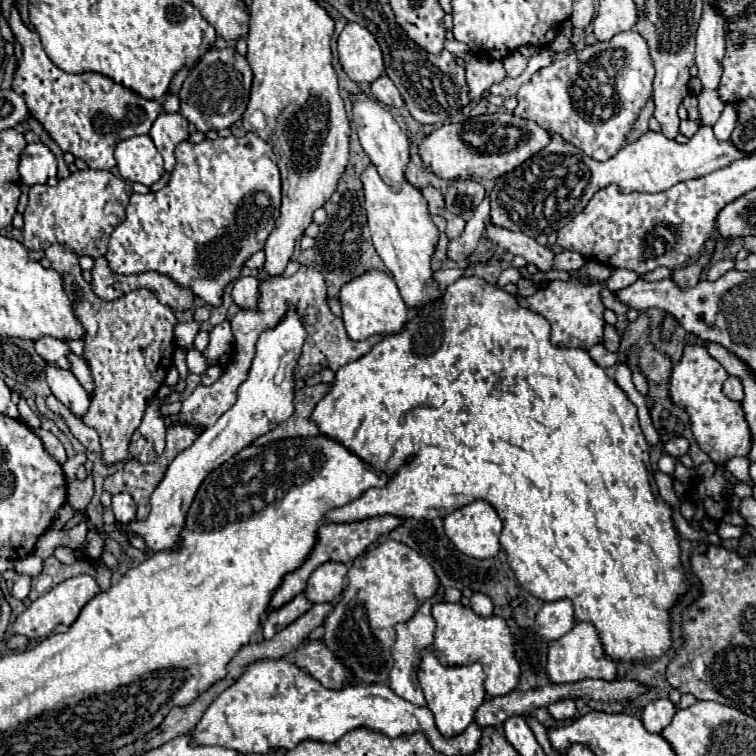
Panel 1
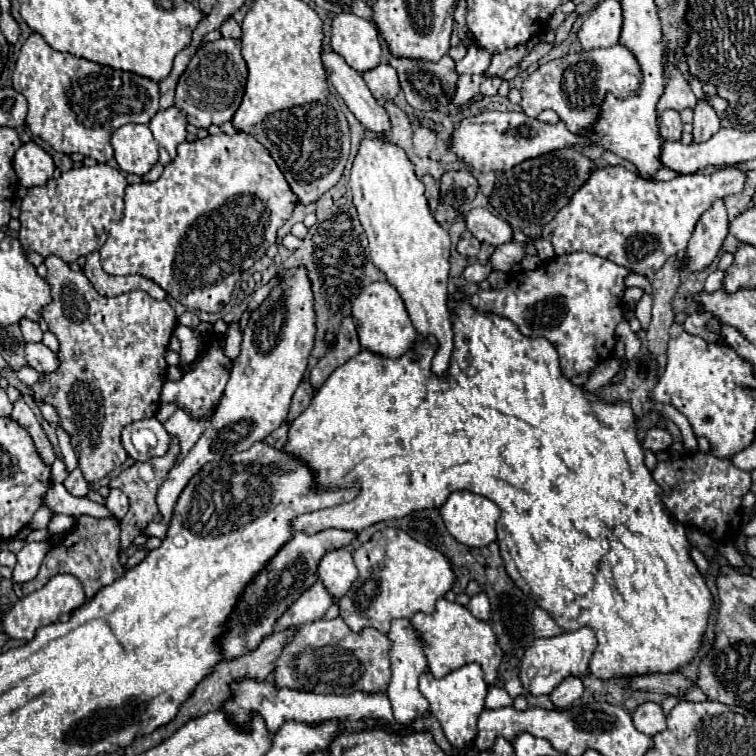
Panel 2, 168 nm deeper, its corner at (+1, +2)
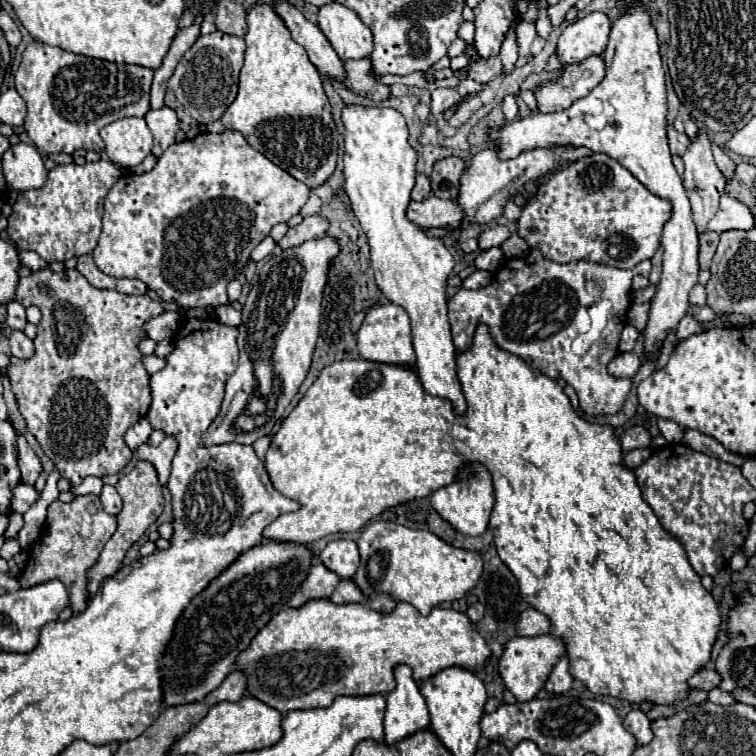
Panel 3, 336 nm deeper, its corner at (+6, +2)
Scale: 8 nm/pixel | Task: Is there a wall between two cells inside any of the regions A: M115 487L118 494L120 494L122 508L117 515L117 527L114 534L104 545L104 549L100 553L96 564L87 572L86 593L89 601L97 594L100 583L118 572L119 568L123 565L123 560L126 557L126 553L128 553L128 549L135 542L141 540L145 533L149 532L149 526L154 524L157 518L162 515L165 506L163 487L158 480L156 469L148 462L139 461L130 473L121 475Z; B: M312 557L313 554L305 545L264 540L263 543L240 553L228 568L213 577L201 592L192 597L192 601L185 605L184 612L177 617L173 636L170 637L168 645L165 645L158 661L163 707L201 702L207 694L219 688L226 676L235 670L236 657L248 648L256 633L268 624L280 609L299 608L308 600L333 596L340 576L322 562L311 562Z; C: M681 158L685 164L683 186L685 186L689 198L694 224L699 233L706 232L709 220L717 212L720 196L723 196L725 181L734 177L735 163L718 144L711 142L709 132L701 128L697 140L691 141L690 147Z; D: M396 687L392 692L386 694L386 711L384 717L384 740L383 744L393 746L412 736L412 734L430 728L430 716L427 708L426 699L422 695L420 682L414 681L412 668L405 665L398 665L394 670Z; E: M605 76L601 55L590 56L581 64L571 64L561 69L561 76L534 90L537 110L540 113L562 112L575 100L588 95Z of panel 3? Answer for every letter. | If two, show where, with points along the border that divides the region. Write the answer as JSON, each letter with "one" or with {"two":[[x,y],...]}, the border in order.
{"A":"one","B":{"two":[[312,562],[307,574],[291,596],[288,603],[289,606]]},"C":{"two":[[711,142],[710,149],[715,165],[726,179]]},"D":"one","E":"one"}

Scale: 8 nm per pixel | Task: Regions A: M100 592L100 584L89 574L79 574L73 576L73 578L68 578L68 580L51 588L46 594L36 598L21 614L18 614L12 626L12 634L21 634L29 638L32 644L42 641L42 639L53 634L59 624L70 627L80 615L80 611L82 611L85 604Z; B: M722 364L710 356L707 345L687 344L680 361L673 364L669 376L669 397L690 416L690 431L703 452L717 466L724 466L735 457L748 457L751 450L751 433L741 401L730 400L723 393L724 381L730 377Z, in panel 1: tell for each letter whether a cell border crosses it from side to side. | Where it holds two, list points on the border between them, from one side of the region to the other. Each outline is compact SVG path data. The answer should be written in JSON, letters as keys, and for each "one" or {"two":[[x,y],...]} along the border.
{"A":"one","B":"one"}

